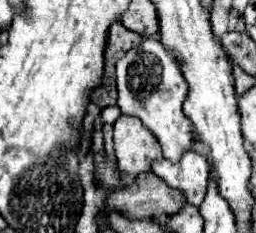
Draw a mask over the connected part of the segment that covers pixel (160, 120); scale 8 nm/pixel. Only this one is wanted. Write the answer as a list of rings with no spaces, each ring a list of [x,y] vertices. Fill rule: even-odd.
[[[144,37],[140,47],[128,51],[116,65],[118,81],[118,109],[122,115],[138,117],[146,129],[158,139],[164,157],[172,163],[178,163],[184,151],[190,151],[196,141],[194,125],[186,119],[182,103],[186,99],[188,85],[180,73],[180,67],[170,51],[162,47],[154,37]]]

